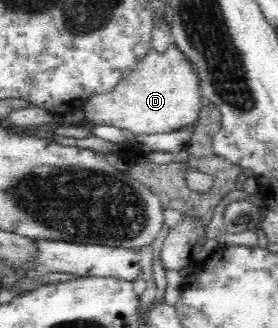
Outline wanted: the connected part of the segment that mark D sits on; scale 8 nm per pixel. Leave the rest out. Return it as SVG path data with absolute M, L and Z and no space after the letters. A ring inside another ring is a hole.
M170 44L164 52L158 52L154 47L150 48L144 56L133 64L133 67L121 76L116 86L110 92L103 92L98 96L90 96L90 100L82 104L84 119L82 125L93 127L98 125L112 125L130 132L135 139L141 134L153 135L154 133L172 132L193 126L202 110L202 88L198 80L198 72L194 64L184 56L184 52Z

